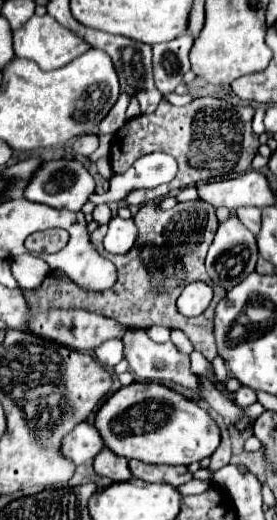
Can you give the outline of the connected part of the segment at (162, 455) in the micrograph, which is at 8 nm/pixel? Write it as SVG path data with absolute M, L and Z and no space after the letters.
M131 383L113 393L97 411L95 427L115 455L153 465L189 465L211 457L221 435L209 413L159 383Z

